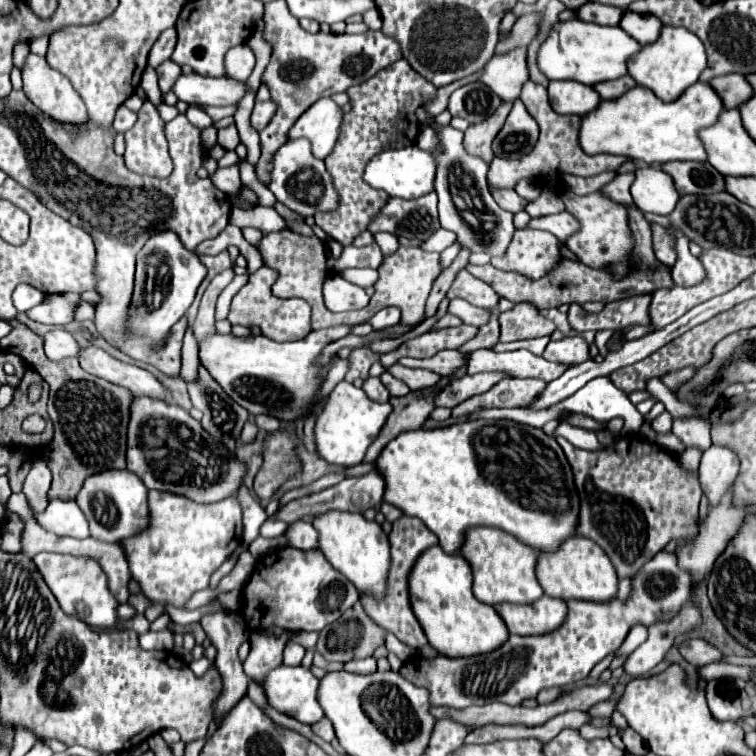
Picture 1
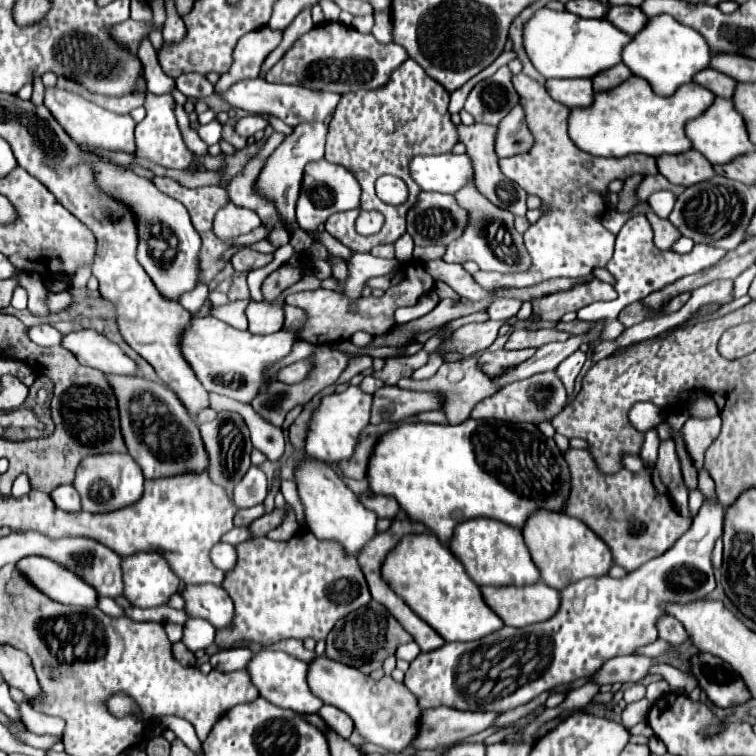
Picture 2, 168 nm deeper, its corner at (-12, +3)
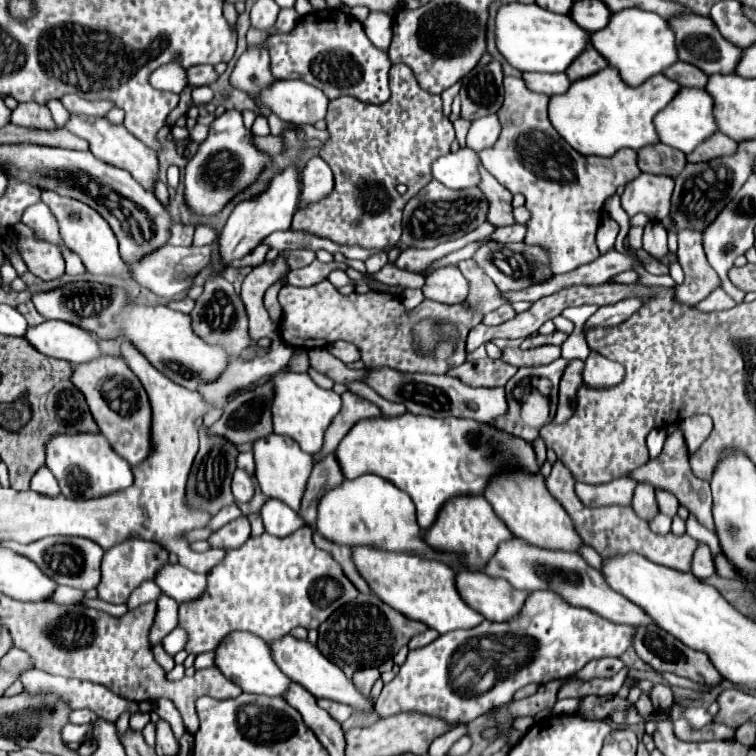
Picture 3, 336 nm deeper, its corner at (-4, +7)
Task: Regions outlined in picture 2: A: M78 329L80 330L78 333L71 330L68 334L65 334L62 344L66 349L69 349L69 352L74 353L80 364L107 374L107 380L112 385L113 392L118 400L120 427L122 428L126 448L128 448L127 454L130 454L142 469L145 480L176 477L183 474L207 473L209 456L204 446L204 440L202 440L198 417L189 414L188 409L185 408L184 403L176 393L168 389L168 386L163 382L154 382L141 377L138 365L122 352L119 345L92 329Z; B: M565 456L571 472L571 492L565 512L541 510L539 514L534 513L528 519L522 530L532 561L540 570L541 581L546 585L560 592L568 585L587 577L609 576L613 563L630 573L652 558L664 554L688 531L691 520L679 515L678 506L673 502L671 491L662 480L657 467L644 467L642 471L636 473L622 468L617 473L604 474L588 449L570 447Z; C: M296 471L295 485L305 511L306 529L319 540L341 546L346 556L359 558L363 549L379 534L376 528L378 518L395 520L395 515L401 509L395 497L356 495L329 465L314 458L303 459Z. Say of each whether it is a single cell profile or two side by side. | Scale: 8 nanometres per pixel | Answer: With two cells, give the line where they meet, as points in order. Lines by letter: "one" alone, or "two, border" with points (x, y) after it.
A: two, border (107, 375), (123, 374), (139, 375)
B: two, border (565, 513), (579, 518), (586, 524), (609, 548), (614, 562)
C: two, border (358, 495), (359, 500), (378, 517)

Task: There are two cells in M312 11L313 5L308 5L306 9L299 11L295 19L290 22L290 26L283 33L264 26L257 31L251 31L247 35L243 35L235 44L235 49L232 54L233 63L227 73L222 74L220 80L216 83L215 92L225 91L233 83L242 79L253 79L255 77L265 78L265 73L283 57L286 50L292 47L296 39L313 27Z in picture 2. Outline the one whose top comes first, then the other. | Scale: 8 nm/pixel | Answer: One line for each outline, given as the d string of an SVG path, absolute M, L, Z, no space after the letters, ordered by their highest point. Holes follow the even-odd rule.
M308 5L306 9L302 9L302 11L296 14L295 19L290 22L290 26L282 33L281 43L274 49L273 53L268 55L266 61L264 61L262 72L259 77L265 78L265 73L283 57L286 50L292 47L296 39L313 27L312 11L313 5Z
M268 26L243 35L235 44L232 54L233 63L216 83L215 92L225 91L242 79L259 77L264 61L281 43L281 36L281 32L272 30Z

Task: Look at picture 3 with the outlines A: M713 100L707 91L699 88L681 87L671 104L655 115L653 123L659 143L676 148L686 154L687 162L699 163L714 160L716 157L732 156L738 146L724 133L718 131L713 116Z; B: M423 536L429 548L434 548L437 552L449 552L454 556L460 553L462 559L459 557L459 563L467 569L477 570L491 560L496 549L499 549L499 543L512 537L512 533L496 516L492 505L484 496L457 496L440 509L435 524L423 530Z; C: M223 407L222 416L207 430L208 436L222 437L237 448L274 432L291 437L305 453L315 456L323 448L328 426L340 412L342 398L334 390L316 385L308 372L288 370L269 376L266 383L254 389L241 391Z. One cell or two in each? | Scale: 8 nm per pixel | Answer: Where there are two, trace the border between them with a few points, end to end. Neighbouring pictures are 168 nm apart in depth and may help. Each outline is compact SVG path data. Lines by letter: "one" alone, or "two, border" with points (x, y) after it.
A: two, border (717, 131), (701, 143), (686, 154)
B: one
C: two, border (268, 380), (274, 393), (270, 405), (273, 431)

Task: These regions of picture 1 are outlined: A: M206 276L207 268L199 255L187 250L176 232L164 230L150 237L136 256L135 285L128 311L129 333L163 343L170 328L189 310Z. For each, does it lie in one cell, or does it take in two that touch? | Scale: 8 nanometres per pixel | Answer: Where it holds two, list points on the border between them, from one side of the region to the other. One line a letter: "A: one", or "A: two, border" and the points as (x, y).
A: one

